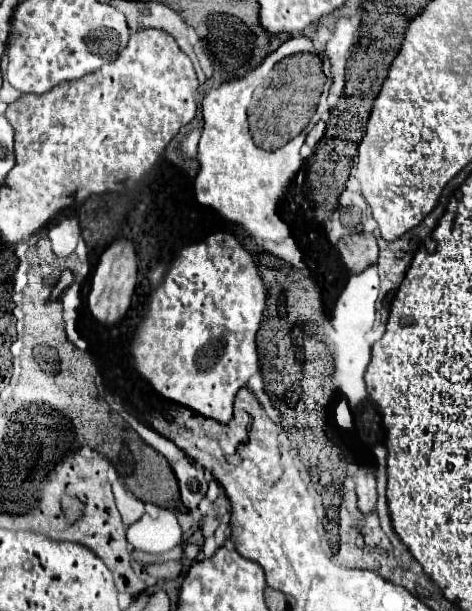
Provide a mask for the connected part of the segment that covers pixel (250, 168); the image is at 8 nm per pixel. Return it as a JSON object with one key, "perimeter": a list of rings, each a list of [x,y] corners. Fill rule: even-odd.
{"perimeter":[[[261,64],[257,70],[251,70],[249,76],[227,80],[211,88],[203,96],[205,126],[199,140],[201,170],[195,178],[195,198],[203,206],[217,208],[231,222],[245,226],[251,236],[281,242],[289,238],[291,230],[289,224],[279,218],[279,202],[285,194],[285,188],[295,180],[303,164],[299,150],[305,142],[305,134],[299,134],[297,138],[289,140],[285,146],[273,152],[255,146],[249,134],[245,106],[249,106],[253,88],[257,86],[257,82],[263,80],[261,76],[267,76],[267,72],[271,72],[271,64]],[[237,102],[239,108],[229,108],[237,106]]]}

